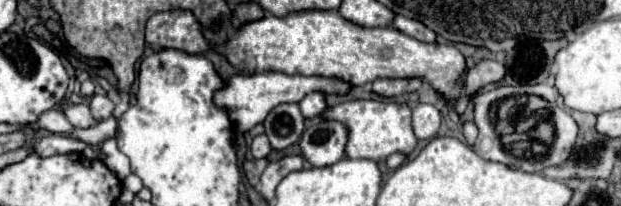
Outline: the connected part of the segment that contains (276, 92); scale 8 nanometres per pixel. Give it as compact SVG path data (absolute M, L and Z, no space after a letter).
M269 71L261 75L233 75L227 79L227 85L215 93L215 105L225 107L229 111L229 119L235 123L235 129L241 133L247 133L257 123L263 123L271 109L275 109L281 103L299 103L307 93L321 91L321 93L335 93L335 95L347 95L351 91L351 83L337 79L337 77L319 77L319 75L287 75L279 71Z

